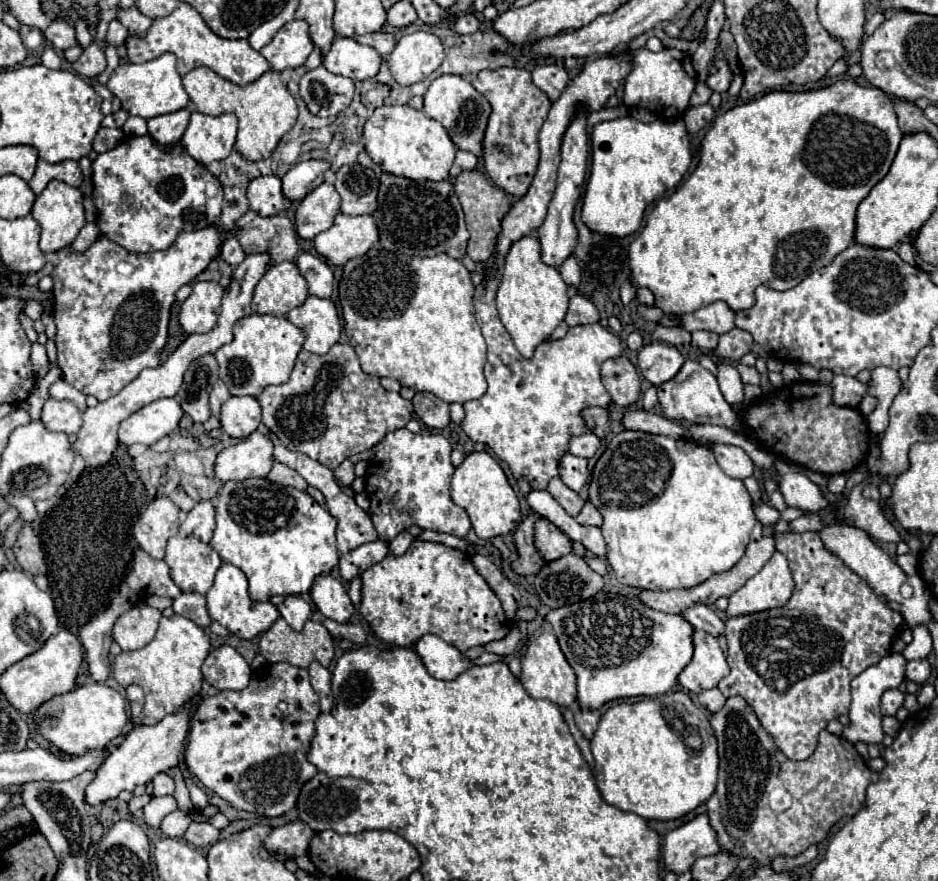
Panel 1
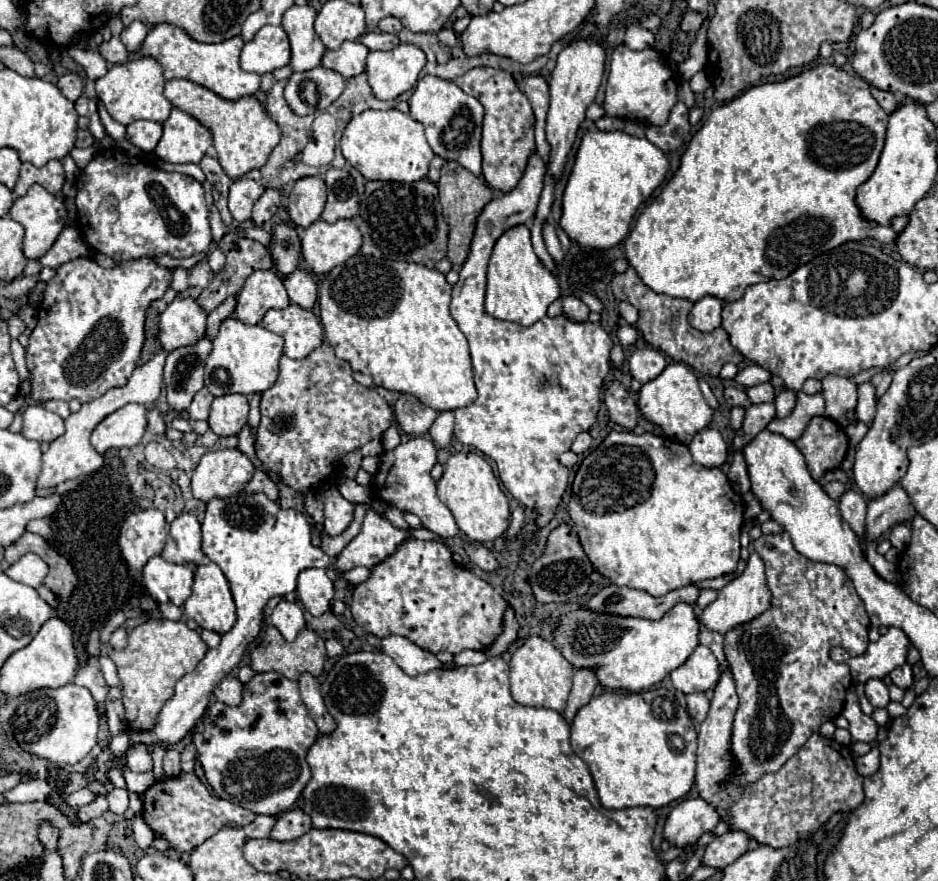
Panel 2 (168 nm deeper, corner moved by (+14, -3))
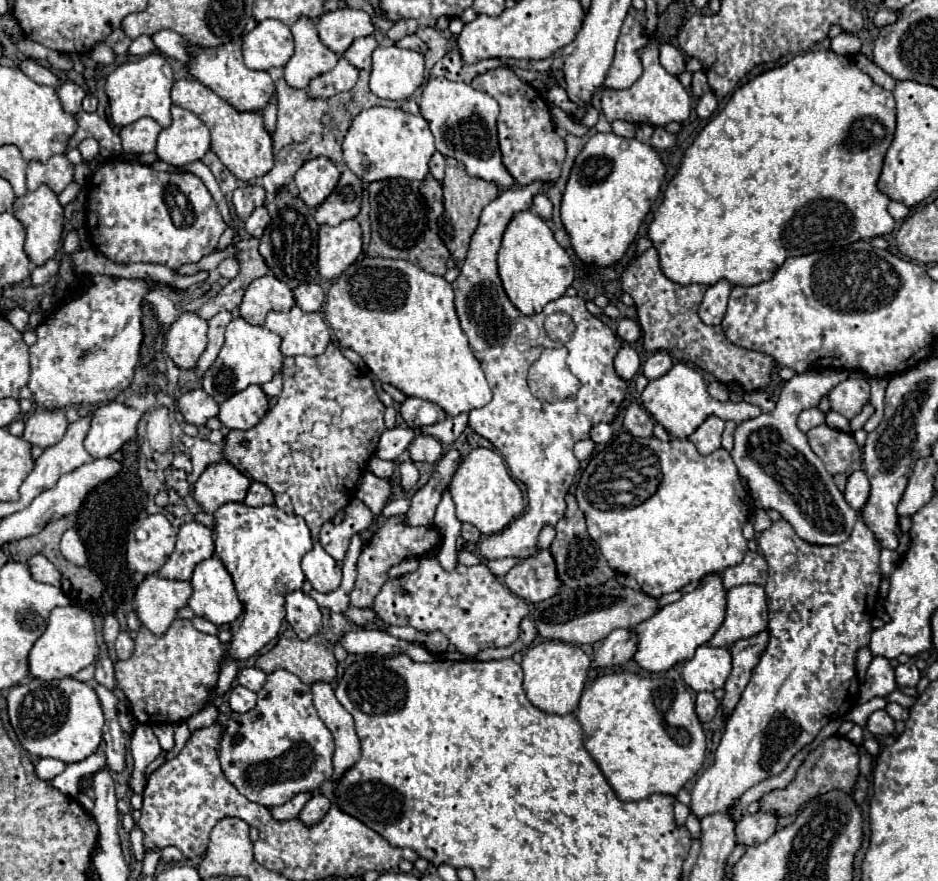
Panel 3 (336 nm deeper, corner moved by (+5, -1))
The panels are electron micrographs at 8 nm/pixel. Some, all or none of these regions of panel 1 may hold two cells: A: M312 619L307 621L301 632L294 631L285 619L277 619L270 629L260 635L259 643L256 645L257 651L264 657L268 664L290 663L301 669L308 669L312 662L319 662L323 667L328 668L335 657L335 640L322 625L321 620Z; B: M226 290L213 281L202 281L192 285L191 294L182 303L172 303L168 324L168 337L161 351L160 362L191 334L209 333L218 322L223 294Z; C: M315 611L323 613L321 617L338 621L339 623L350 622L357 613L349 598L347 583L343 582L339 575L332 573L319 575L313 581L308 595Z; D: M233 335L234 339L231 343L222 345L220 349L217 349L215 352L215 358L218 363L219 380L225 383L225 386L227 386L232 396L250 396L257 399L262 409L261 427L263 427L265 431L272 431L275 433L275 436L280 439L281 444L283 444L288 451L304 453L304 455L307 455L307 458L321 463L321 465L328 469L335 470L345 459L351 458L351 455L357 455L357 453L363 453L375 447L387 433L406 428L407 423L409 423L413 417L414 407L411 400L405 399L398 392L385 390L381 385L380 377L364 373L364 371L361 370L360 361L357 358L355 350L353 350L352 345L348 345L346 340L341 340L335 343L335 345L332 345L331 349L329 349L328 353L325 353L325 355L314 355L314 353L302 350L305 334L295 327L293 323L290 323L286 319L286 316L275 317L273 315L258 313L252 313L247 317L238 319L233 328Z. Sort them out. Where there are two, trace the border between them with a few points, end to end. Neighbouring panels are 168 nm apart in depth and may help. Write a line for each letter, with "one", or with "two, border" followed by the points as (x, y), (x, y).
A: one
B: two, border (181, 303), (178, 311), (178, 322), (188, 334)
C: one
D: two, border (301, 349), (297, 353), (292, 370), (286, 381), (276, 385), (265, 386), (256, 397)

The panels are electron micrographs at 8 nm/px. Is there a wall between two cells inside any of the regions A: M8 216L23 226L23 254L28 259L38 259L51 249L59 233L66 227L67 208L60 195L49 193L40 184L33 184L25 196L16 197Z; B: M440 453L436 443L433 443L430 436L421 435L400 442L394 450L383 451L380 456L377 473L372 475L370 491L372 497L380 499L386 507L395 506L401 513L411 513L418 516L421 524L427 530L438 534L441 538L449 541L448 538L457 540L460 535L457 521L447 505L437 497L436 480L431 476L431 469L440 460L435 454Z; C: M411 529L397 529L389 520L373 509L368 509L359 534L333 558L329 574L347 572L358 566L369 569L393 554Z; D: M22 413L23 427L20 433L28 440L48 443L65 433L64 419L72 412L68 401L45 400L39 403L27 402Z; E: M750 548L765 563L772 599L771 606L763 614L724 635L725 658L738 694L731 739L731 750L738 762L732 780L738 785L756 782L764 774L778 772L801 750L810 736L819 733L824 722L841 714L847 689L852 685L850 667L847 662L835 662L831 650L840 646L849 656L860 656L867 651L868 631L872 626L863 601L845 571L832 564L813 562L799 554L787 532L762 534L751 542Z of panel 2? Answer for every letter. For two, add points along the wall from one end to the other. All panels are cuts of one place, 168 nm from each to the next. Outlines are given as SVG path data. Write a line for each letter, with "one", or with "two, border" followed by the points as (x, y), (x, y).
A: one
B: one
C: one
D: two, border (38, 403), (51, 411), (64, 418)
E: one

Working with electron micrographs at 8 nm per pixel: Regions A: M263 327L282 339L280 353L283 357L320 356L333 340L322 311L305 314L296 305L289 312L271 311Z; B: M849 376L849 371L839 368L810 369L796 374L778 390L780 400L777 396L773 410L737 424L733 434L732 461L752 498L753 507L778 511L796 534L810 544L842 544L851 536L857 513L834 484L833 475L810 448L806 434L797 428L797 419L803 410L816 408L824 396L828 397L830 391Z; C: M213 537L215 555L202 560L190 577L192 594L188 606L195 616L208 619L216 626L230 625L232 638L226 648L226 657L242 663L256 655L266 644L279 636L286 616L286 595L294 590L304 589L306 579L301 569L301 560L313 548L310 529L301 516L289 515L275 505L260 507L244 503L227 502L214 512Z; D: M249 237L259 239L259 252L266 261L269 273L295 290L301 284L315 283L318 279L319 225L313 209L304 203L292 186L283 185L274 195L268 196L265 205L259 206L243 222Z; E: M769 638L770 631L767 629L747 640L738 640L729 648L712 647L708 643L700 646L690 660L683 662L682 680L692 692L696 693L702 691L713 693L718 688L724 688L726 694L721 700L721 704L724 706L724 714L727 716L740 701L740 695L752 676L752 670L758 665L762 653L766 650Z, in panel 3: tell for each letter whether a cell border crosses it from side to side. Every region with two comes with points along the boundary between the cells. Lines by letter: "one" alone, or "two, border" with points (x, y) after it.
A: one
B: one
C: two, border (216, 554), (216, 557), (229, 573), (237, 597), (242, 605), (241, 613), (230, 624)
D: two, border (265, 205), (270, 218), (259, 239)
E: two, border (729, 648), (731, 670), (723, 687)

